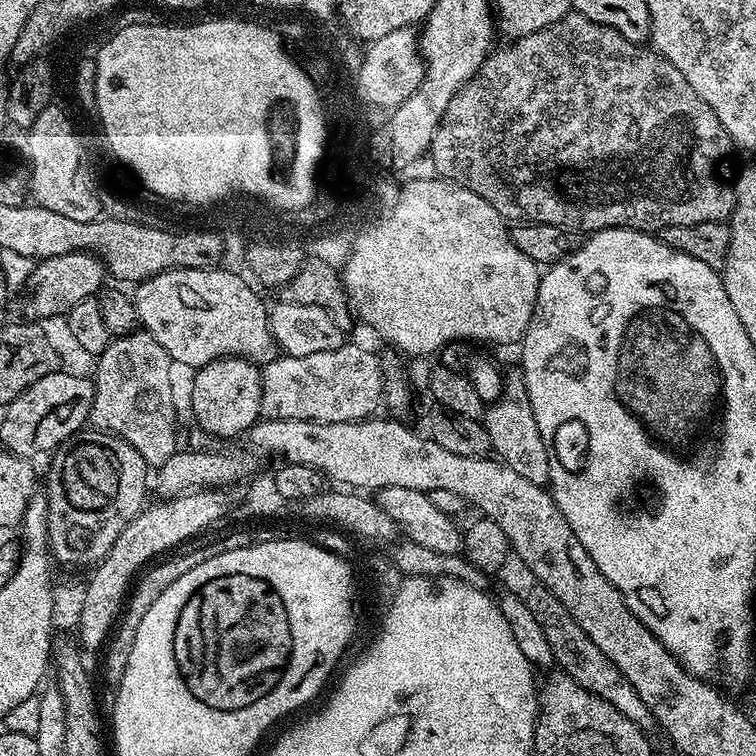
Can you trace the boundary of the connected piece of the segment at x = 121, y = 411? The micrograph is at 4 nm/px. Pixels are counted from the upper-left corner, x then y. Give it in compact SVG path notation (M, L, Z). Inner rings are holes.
M135 330L126 336L117 336L109 340L106 350L95 361L94 402L90 424L93 429L109 432L112 436L122 438L142 454L142 458L153 469L161 466L178 450L176 444L176 404L172 401L172 368L174 361L168 357L166 350L149 332Z

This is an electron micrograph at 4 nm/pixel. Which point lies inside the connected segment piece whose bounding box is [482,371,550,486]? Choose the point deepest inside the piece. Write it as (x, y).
(514, 435)

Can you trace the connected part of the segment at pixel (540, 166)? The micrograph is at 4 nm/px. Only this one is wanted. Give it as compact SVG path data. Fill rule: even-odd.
M575 10L566 13L557 24L551 24L550 27L538 30L534 34L515 37L511 42L508 42L505 48L498 48L499 47L489 51L488 57L482 62L480 71L477 72L475 76L471 76L470 79L462 85L458 90L458 94L454 94L450 106L446 106L446 114L442 114L442 122L434 134L430 149L430 157L432 156L432 164L436 167L435 175L437 177L450 180L454 184L462 185L466 190L478 194L478 198L486 198L486 202L490 202L490 206L494 206L494 210L498 210L498 214L503 216L505 221L527 222L530 224L553 224L559 228L579 230L581 233L584 231L584 234L601 232L604 228L634 228L638 232L651 233L653 230L656 230L652 228L663 230L670 226L694 226L698 222L724 222L731 217L732 212L736 209L736 189L729 181L727 184L727 182L720 177L720 163L723 162L724 155L727 154L728 148L730 149L728 132L722 126L722 122L718 122L718 114L714 114L714 110L710 110L710 106L706 106L706 102L702 102L702 98L698 98L694 86L690 86L690 82L686 82L686 78L682 78L682 73L679 72L665 56L661 56L659 52L644 44L635 44L626 38L622 38L622 34L618 34L618 30L610 30L610 26L602 26L598 22L590 22L590 18L586 18L581 12Z

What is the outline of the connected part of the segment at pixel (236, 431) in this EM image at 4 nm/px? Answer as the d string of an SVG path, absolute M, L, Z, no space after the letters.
M227 356L195 369L192 380L192 412L204 432L212 436L243 437L261 419L261 369L251 360Z

